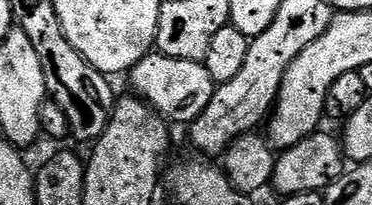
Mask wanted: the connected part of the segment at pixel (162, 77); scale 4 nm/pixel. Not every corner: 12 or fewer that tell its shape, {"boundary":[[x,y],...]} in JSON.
{"boundary":[[147,54],[130,71],[135,97],[191,124],[218,83],[203,62]]}

